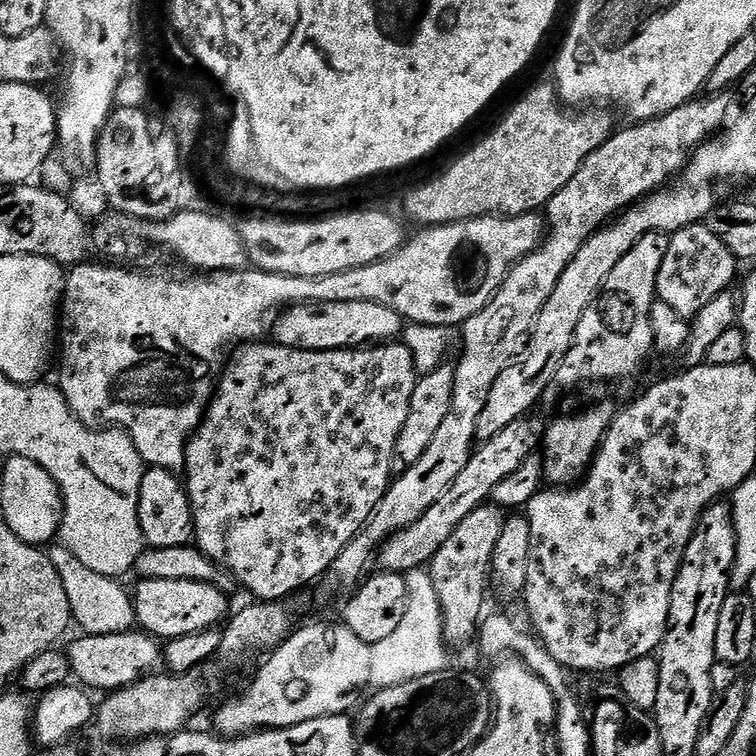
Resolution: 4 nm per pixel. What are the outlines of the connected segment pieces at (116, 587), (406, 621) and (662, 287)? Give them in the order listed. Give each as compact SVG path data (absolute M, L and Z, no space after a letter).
M56 547L51 549L50 555L66 586L66 596L70 598L75 623L81 624L85 633L94 635L112 635L115 632L133 631L136 624L136 605L129 589L127 592L120 585L123 583L119 579L96 574L94 570L90 570L90 566L84 566L82 562L78 562L78 558L74 558L69 548Z
M419 568L407 573L408 581L408 606L406 615L402 618L398 630L390 634L382 642L372 645L372 661L370 662L370 684L373 689L383 689L398 686L410 682L414 678L426 678L426 674L438 674L449 667L448 651L449 645L444 639L444 614L438 600L438 590L432 581L431 571Z
M707 223L691 224L671 233L666 250L666 258L662 258L662 270L658 270L656 295L659 303L670 306L674 314L689 322L705 306L710 306L718 294L729 291L733 287L732 279L736 276L738 261L730 250L726 250L726 242L710 230Z

